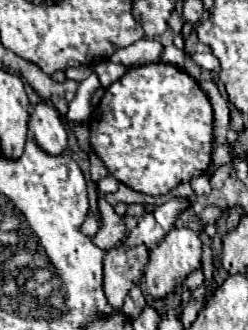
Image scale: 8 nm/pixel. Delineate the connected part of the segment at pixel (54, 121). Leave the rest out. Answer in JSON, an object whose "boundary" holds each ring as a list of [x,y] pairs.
{"boundary":[[[40,102],[28,122],[28,130],[36,144],[50,156],[60,156],[68,146],[66,128],[52,104]]]}

